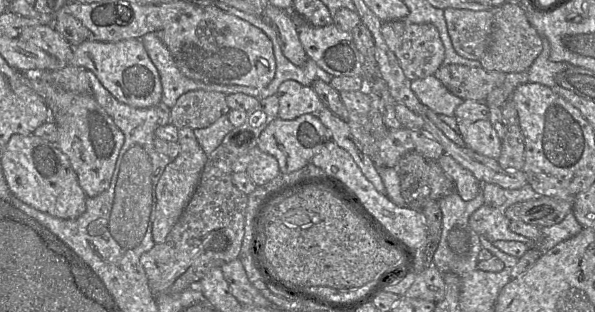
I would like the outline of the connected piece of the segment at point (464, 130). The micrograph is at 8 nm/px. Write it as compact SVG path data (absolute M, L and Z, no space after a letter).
M488 120L457 121L458 133L465 146L473 151L497 160L501 154L501 139Z

